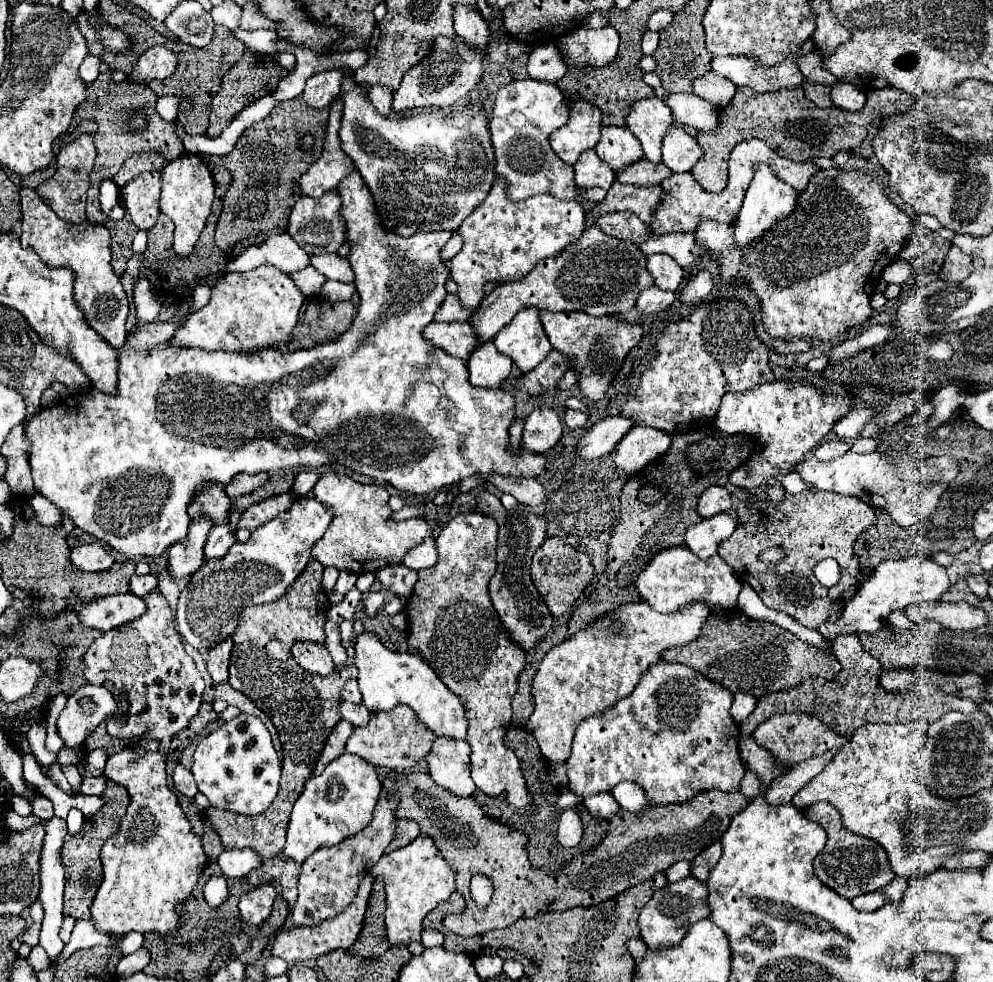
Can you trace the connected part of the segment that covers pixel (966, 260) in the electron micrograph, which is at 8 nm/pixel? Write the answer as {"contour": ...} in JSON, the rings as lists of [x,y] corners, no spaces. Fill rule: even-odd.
{"contour":[[[952,246],[946,254],[946,260],[944,260],[944,266],[940,270],[939,277],[953,282],[962,282],[970,272],[976,269],[975,264],[976,260],[974,258],[964,254],[960,248]],[[970,262],[974,262],[974,264],[970,264]]]}

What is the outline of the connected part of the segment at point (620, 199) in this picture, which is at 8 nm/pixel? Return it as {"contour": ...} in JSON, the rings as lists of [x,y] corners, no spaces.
{"contour":[[[614,182],[608,190],[604,202],[594,210],[594,218],[602,216],[606,212],[616,210],[630,210],[634,212],[642,222],[652,222],[652,214],[656,214],[656,206],[664,200],[664,188],[644,188],[644,186],[626,186],[620,182]]]}

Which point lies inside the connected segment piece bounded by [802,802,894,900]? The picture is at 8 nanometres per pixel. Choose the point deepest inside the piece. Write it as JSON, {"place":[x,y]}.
{"place":[851,865]}

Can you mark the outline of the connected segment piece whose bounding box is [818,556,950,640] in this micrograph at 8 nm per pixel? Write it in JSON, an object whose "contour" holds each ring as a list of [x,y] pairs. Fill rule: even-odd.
{"contour":[[[912,556],[904,560],[884,560],[874,574],[858,588],[856,596],[846,604],[846,610],[836,622],[824,622],[818,632],[822,636],[836,638],[836,634],[876,634],[884,628],[890,614],[896,610],[904,610],[914,602],[940,600],[940,596],[948,590],[948,574],[946,568],[936,564],[926,556]]]}

